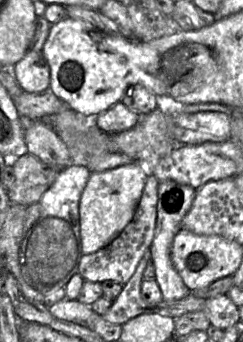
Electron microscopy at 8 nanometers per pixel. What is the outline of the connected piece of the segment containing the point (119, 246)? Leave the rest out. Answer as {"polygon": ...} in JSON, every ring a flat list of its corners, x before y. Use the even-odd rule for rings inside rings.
{"polygon":[[149,175,134,215,129,223,107,246,95,253,82,256,78,273,85,281,102,283,105,280,114,280,124,286,131,278,144,253,150,249,155,235,159,183,160,180,157,177]]}

